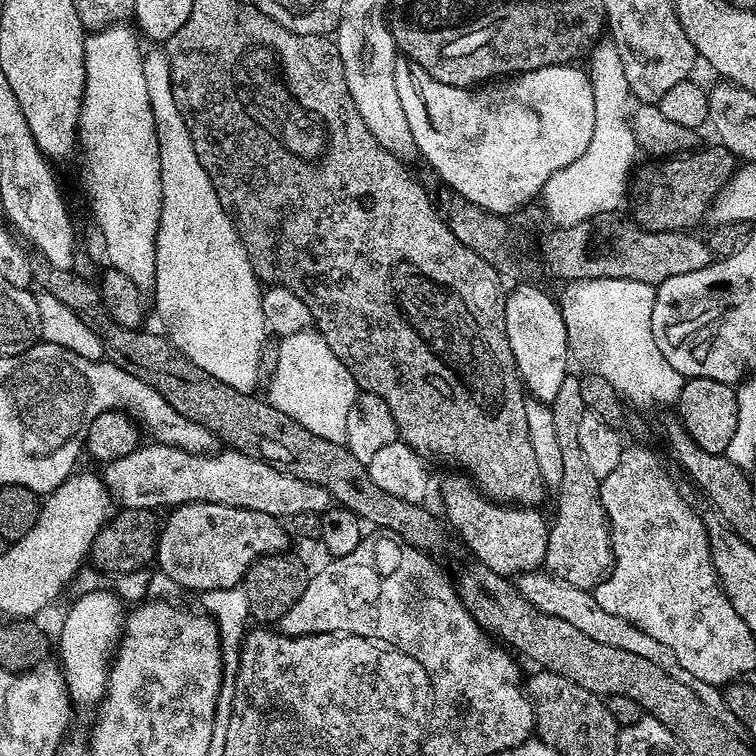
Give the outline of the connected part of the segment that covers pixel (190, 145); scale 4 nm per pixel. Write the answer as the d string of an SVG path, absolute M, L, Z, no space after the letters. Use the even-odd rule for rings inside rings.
M160 50L160 52L147 53L144 56L144 73L146 74L146 90L150 94L150 106L152 107L154 122L156 123L156 137L160 147L160 181L162 182L162 210L160 211L160 225L156 231L157 272L154 289L156 308L164 315L164 320L168 323L166 332L173 346L178 350L182 350L182 354L186 354L186 358L190 358L190 362L194 362L194 366L206 370L206 374L218 378L218 382L226 382L226 386L234 386L234 390L249 394L255 393L258 388L258 354L262 350L266 339L266 325L262 314L262 302L260 301L262 295L261 281L256 279L256 272L252 268L250 258L242 246L240 235L236 233L236 227L232 224L231 216L225 212L222 202L218 198L218 194L214 190L206 170L202 166L202 162L198 162L198 154L194 154L194 142L190 138L190 130L186 130L186 122L178 110L178 102L174 102L174 90L170 80L170 62L168 61L167 51Z

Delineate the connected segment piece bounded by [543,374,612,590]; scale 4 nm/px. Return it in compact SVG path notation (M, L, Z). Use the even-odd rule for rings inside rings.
M568 374L562 382L562 386L558 389L558 394L555 394L552 402L550 403L552 413L554 414L554 430L558 433L558 447L562 450L562 482L558 489L560 497L556 500L556 521L551 521L548 529L548 545L546 546L546 558L543 562L543 567L551 572L558 580L564 580L570 586L575 588L587 588L589 590L595 589L596 585L608 575L612 567L612 533L608 523L608 515L604 513L604 507L600 501L600 480L594 474L590 474L590 466L586 466L586 458L582 458L582 450L578 446L578 422L582 422L585 414L584 403L582 402L582 386L580 385L580 376L576 374Z

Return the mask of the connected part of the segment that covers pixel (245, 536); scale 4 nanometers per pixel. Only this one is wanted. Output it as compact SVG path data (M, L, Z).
M199 500L197 504L181 504L171 509L167 516L160 529L160 541L156 543L155 563L160 564L166 579L197 594L237 587L256 560L283 553L287 549L284 547L288 544L288 536L290 537L289 529L285 525L284 529L277 517L262 514L262 510L246 510L238 506Z

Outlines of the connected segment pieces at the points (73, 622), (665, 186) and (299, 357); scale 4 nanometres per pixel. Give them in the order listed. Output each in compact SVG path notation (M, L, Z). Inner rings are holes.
M106 588L85 591L71 606L60 630L58 657L65 687L73 703L97 705L104 697L108 685L110 661L123 633L124 607L120 596Z
M722 146L704 148L684 154L672 168L656 168L644 176L640 184L640 197L636 200L634 219L647 232L682 232L692 230L700 219L709 215L712 199L736 173L737 157Z
M305 330L280 340L278 370L274 370L274 378L267 385L266 392L267 403L282 410L282 414L290 414L290 418L306 426L310 434L318 434L318 438L326 438L335 444L344 444L346 418L358 395L356 380L319 332Z

